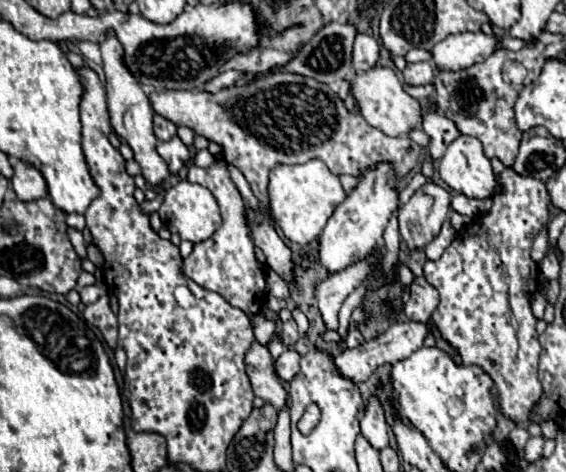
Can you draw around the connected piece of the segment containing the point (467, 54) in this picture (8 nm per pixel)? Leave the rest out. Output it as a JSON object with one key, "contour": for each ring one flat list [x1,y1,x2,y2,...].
{"contour":[[483,32,457,34,437,42,429,52,437,70,463,70,475,62,483,62,489,54,501,48,497,36,485,36]]}

